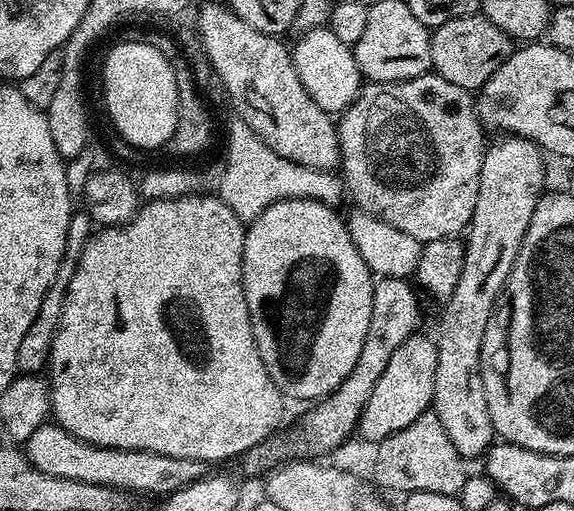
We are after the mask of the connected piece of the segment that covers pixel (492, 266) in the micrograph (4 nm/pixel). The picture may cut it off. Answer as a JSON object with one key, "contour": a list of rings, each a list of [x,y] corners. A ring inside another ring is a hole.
{"contour":[[[502,136],[488,146],[479,175],[479,195],[475,199],[473,220],[467,230],[467,244],[459,283],[451,291],[451,299],[443,302],[441,322],[437,325],[437,362],[435,363],[435,391],[432,412],[439,415],[439,423],[447,431],[455,451],[466,459],[484,458],[495,441],[487,399],[483,395],[481,378],[481,348],[487,319],[505,289],[505,280],[515,267],[523,235],[535,215],[535,207],[546,192],[546,154],[540,145],[526,137]]]}

